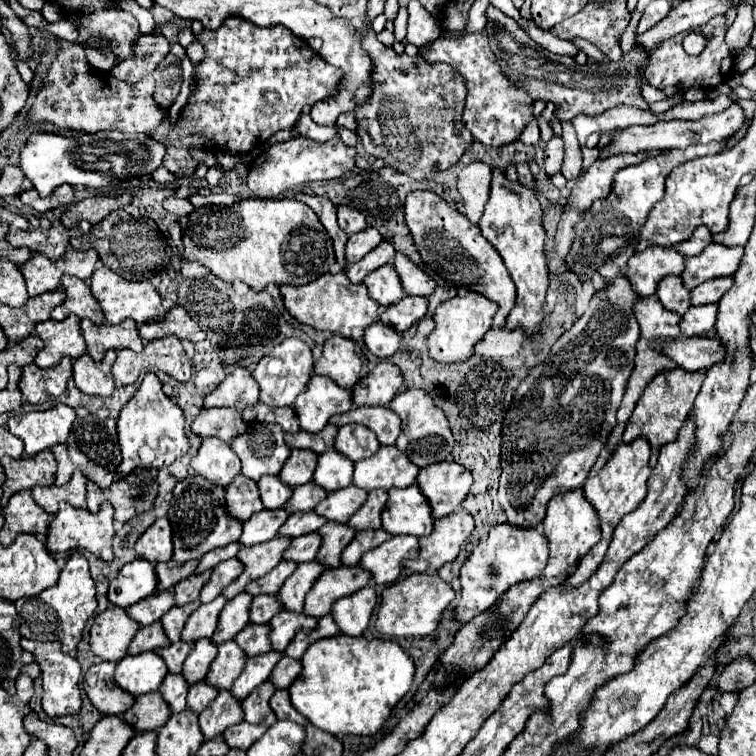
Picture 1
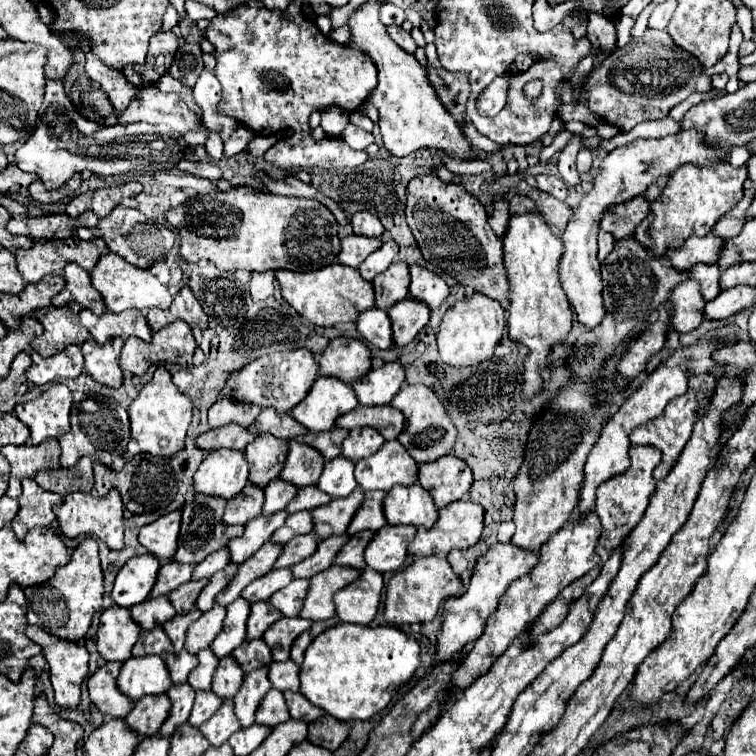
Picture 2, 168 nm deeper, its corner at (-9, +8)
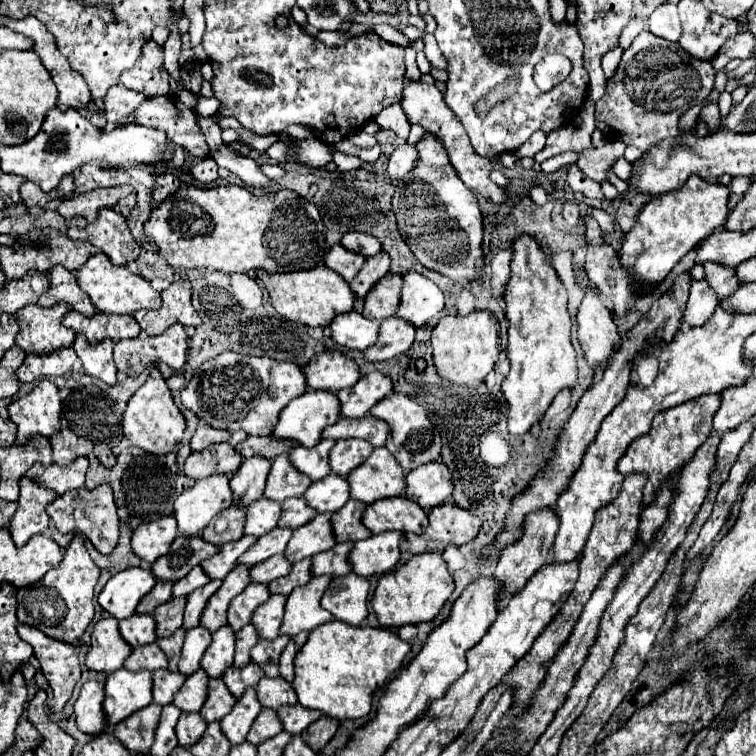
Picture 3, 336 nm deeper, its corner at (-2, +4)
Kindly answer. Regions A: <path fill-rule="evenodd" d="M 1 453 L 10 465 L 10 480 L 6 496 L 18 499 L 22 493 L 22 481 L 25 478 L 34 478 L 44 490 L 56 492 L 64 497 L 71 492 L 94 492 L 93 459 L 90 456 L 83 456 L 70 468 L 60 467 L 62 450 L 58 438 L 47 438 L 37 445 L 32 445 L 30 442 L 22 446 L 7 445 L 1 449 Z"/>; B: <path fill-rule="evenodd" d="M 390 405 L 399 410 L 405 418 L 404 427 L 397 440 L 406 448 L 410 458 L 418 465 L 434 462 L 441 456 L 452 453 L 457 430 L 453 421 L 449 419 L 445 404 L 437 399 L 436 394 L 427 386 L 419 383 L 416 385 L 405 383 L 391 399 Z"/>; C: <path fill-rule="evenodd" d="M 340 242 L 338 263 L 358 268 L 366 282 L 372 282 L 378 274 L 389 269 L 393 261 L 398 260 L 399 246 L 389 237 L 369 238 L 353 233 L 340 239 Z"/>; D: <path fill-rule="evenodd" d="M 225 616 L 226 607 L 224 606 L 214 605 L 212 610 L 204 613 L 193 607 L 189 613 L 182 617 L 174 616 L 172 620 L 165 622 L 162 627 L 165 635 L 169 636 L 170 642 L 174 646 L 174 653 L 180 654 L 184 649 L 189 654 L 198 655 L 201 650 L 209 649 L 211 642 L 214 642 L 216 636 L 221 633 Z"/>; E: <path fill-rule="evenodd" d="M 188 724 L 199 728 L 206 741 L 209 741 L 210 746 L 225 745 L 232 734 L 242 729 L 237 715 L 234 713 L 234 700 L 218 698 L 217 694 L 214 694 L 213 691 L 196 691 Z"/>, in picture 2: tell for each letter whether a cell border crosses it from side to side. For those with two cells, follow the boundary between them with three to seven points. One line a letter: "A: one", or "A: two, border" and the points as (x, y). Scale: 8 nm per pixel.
A: two, border (59, 467), (40, 469), (34, 477)
B: one
C: two, border (383, 238), (381, 245), (358, 267)
D: two, border (202, 615), (186, 629), (184, 648)
E: two, border (223, 699), (216, 711), (198, 727)

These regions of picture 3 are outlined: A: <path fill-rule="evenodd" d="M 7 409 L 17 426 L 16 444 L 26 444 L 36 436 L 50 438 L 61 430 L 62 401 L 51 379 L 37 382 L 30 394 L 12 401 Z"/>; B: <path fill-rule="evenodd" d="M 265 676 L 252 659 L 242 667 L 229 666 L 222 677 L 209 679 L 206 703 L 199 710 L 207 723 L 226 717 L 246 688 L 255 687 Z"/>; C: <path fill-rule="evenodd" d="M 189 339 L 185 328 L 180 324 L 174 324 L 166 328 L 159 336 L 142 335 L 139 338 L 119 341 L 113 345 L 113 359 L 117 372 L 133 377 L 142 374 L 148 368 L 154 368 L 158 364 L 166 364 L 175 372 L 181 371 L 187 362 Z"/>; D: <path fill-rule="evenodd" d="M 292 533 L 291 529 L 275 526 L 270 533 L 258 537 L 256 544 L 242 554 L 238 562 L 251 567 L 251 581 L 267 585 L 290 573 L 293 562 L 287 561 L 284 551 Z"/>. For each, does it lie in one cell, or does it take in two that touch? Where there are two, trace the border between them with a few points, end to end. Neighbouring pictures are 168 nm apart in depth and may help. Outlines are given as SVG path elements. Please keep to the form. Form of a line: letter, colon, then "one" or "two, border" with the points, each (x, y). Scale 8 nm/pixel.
A: one
B: two, border (222, 677), (225, 685), (237, 698)
C: one
D: two, border (283, 553), (271, 555), (256, 565), (250, 566)

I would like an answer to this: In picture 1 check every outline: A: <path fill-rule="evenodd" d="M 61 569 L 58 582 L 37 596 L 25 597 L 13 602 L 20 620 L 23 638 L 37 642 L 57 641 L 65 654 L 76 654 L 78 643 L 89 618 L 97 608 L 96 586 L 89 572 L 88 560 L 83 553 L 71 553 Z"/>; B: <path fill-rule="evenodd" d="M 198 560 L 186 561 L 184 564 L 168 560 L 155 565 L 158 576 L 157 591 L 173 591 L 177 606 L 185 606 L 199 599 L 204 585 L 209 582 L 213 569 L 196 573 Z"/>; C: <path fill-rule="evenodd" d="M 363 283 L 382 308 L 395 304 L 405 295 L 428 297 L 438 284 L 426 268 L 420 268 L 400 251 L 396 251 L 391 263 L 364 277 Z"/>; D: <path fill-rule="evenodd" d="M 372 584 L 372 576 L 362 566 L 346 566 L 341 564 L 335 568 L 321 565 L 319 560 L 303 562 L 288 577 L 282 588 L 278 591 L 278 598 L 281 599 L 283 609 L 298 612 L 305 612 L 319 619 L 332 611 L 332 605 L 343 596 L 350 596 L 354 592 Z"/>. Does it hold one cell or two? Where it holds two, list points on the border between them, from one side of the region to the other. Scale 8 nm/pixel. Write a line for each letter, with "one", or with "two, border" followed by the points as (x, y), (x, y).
A: one
B: two, border (195, 573), (184, 577), (171, 589)
C: two, border (392, 262), (399, 278), (405, 294)
D: two, border (329, 568), (315, 580), (305, 594), (304, 610)

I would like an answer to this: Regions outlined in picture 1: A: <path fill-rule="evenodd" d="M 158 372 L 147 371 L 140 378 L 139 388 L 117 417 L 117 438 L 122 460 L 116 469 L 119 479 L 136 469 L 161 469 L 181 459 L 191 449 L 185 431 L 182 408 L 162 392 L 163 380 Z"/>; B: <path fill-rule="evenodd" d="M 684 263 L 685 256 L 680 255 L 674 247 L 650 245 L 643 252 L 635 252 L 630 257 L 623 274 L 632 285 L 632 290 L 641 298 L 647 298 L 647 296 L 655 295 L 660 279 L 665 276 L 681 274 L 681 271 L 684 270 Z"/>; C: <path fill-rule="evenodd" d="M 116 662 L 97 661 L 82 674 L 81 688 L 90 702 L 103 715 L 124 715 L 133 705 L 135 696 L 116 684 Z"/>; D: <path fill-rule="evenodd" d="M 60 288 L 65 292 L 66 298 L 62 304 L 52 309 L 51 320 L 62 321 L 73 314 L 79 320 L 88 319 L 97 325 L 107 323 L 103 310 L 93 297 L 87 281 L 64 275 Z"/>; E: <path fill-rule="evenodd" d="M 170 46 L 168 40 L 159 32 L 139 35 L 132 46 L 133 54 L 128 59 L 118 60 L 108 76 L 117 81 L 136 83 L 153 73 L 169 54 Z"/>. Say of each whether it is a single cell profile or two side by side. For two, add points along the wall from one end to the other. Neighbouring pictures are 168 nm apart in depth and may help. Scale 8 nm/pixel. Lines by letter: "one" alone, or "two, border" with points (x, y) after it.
A: one
B: one
C: one
D: one
E: one

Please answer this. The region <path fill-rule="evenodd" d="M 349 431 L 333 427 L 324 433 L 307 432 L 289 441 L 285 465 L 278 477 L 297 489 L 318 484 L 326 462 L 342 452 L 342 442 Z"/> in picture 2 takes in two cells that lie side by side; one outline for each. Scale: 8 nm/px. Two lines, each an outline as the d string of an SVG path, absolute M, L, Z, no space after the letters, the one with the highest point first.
M333 427L324 433L307 432L304 436L296 439L314 450L318 450L325 462L332 462L342 452L342 442L347 438L349 431L339 427Z
M293 439L289 441L285 465L278 477L297 489L304 489L318 484L325 463L318 450Z

